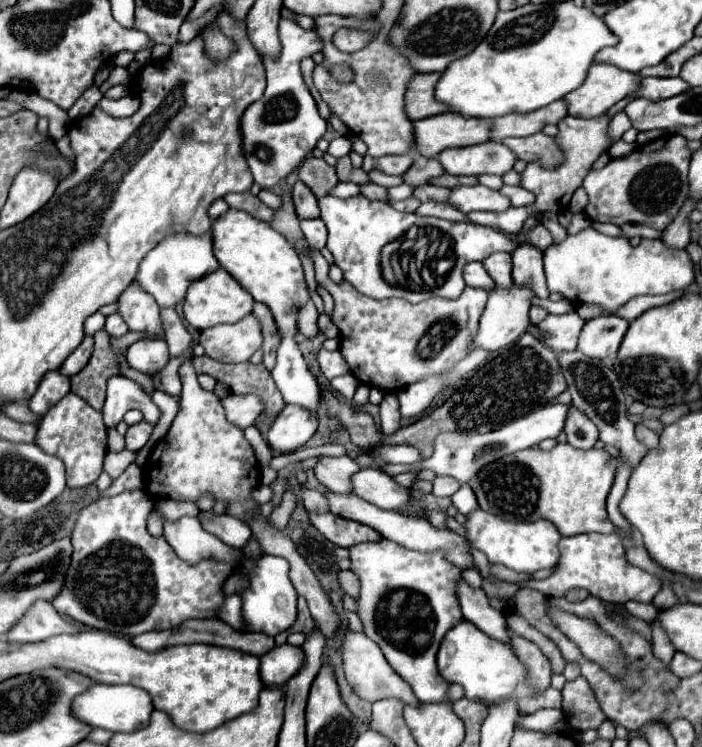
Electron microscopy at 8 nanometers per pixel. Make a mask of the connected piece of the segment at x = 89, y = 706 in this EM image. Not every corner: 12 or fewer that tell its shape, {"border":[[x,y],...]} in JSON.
{"border":[[95,683],[71,713],[93,729],[135,731],[153,711],[147,691]]}

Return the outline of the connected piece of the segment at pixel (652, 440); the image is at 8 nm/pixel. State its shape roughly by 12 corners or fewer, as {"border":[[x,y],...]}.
{"border":[[635,425],[637,439],[647,447],[655,449],[659,437],[645,425]]}

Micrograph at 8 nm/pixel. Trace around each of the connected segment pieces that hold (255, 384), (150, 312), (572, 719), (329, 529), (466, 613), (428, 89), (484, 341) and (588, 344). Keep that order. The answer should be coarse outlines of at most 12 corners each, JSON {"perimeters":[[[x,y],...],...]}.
{"perimeters":[[[193,357],[197,375],[211,375],[235,395],[257,395],[271,421],[283,399],[261,363],[225,365]],[[131,281],[119,315],[131,331],[163,333],[159,305]],[[583,677],[565,683],[561,709],[575,731],[597,729],[605,713]],[[309,513],[311,523],[335,545],[353,547],[381,535],[349,519]],[[461,581],[463,617],[511,647],[505,617],[483,589]],[[419,73],[407,83],[411,121],[447,111],[433,99],[441,73]],[[531,287],[495,289],[475,349],[511,347],[531,325]],[[595,317],[581,329],[577,351],[591,359],[615,357],[629,323]]]}

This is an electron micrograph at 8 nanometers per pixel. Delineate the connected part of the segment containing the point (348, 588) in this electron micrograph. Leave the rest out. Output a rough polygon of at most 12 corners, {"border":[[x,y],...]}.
{"border":[[340,571],[338,579],[343,591],[355,598],[360,590],[356,575]]}

